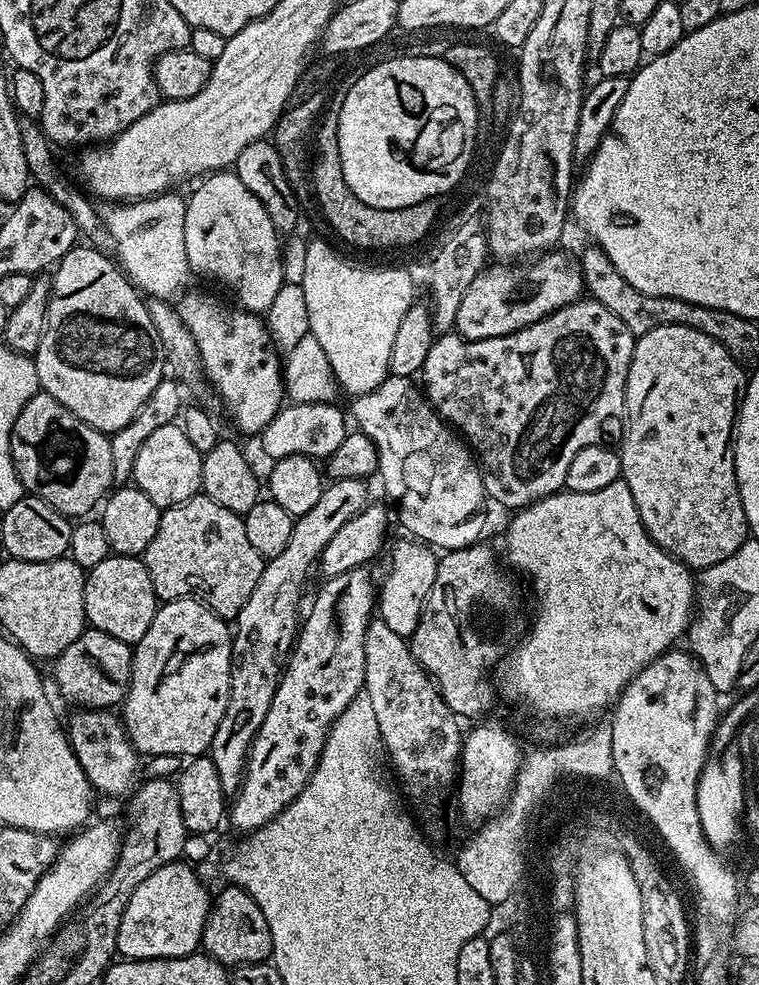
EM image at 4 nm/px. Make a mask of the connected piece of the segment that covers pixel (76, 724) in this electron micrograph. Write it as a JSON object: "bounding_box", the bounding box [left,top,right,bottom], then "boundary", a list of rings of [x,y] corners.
{"bounding_box":[66,708,141,797],"boundary":[[[85,708],[73,713],[66,720],[66,735],[93,789],[108,796],[127,797],[137,787],[136,771],[140,768],[141,757],[128,740],[123,719],[115,711],[98,708]]]}

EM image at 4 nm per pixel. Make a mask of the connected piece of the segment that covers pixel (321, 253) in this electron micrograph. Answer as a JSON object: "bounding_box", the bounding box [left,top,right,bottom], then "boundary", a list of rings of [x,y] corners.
{"bounding_box":[303,240,415,397],"boundary":[[[322,240],[307,243],[303,293],[309,333],[321,343],[329,359],[337,385],[351,397],[374,391],[389,373],[391,351],[394,348],[398,327],[412,303],[415,303],[414,282],[410,273],[402,268],[362,268],[342,260],[331,246]]]}

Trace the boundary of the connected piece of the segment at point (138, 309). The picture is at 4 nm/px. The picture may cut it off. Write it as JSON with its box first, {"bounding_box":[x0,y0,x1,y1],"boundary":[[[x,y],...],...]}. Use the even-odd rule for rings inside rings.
{"bounding_box":[34,246,166,434],"boundary":[[[91,246],[70,249],[55,265],[50,279],[52,293],[48,299],[46,326],[42,342],[34,354],[40,388],[58,398],[70,414],[82,418],[82,422],[98,431],[111,434],[122,430],[122,426],[138,414],[146,398],[154,394],[154,386],[158,386],[158,382],[166,376],[164,346],[147,312],[145,297],[128,281],[111,255]]]}

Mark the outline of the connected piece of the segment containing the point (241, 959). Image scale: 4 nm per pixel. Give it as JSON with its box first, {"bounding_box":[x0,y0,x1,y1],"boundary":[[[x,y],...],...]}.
{"bounding_box":[202,886,272,966],"boundary":[[[224,886],[220,893],[215,893],[212,909],[206,918],[202,948],[207,955],[225,966],[262,964],[271,957],[272,939],[270,926],[266,926],[266,914],[258,910],[258,902],[250,898],[245,888]]]}

